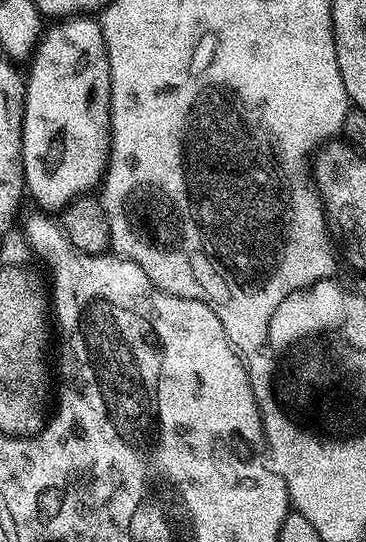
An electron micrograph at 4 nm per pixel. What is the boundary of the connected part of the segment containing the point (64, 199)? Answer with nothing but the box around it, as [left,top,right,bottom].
[22,16,112,212]

